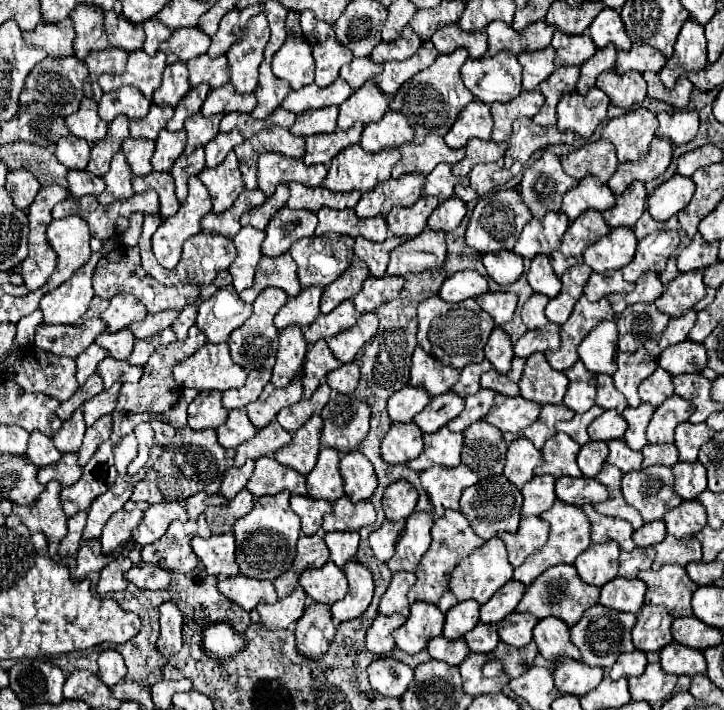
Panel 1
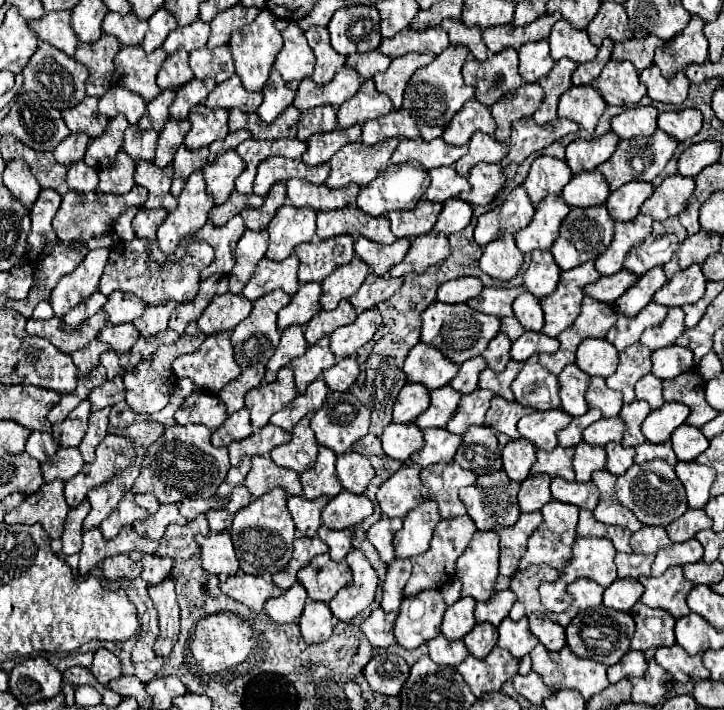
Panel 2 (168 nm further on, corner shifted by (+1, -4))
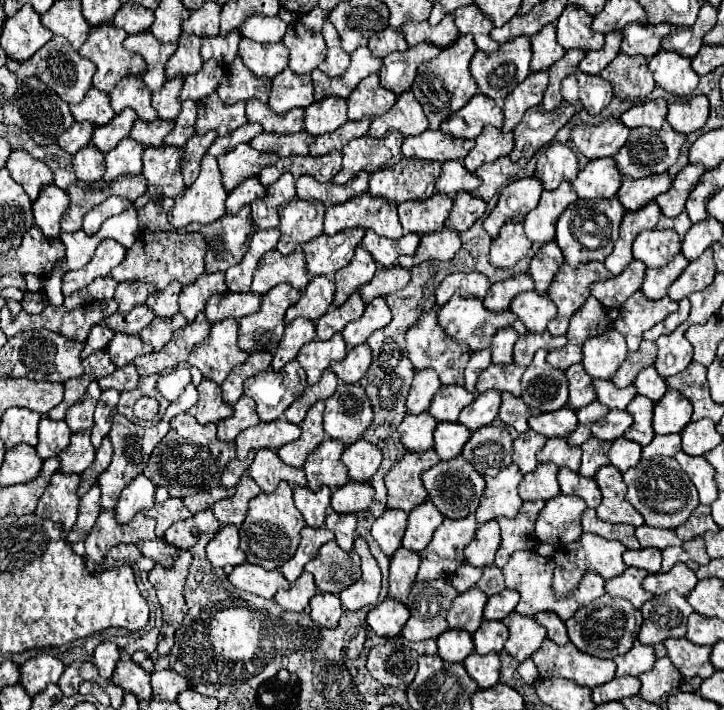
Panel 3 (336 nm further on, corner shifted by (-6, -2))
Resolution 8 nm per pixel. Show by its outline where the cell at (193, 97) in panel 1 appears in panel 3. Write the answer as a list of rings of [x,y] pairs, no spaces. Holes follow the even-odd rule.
[[[215,59],[205,61],[199,73],[187,75],[179,99],[181,101],[185,101],[185,99],[199,101],[199,99],[211,95],[217,89],[221,77],[223,77],[223,65],[221,63],[215,63]]]

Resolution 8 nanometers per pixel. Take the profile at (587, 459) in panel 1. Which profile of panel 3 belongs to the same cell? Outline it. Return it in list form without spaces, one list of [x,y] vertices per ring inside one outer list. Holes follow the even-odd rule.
[[[595,437],[587,439],[581,449],[583,449],[583,459],[581,459],[581,467],[579,467],[579,473],[583,477],[593,477],[597,473],[599,467],[607,465],[609,463],[609,447],[611,443],[607,441],[599,441]]]

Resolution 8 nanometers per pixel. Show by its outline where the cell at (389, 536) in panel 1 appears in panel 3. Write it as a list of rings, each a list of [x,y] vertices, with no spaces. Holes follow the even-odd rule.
[[[387,509],[373,523],[371,535],[375,537],[379,547],[387,553],[387,557],[391,557],[401,547],[401,539],[405,535],[405,525],[407,525],[407,515],[403,511],[397,511],[397,509],[395,511]]]

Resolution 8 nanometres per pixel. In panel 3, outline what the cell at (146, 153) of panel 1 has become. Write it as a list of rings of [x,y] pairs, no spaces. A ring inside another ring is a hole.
[[[137,119],[133,129],[131,129],[131,137],[139,143],[143,143],[145,147],[159,147],[165,139],[165,135],[171,131],[173,121],[163,121],[163,119],[153,119],[153,121],[141,121]]]

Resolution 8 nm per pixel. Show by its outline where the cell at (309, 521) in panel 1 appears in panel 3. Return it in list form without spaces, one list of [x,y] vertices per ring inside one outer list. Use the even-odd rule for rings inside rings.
[[[293,485],[293,497],[295,497],[295,507],[301,511],[305,523],[309,527],[323,527],[325,525],[329,501],[331,501],[329,487],[321,487],[319,491],[311,491],[309,487]]]

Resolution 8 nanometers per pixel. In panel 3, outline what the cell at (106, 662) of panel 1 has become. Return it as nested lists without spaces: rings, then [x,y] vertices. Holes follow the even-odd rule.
[[[99,643],[95,647],[95,653],[93,653],[93,663],[97,665],[99,669],[99,675],[105,677],[105,679],[111,679],[113,675],[113,669],[117,665],[117,661],[121,659],[121,653],[119,653],[119,647],[115,643]]]

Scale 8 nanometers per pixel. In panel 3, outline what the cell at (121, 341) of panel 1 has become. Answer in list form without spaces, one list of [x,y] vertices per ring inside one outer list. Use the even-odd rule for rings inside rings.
[[[147,305],[133,307],[127,315],[115,313],[105,319],[107,327],[113,329],[115,333],[127,333],[127,335],[137,335],[143,327],[147,327],[155,319],[155,313]]]

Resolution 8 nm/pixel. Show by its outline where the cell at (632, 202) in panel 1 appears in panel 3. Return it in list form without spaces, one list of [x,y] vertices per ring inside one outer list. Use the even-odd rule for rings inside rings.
[[[669,173],[651,175],[651,177],[643,177],[643,179],[623,179],[623,185],[621,185],[617,197],[627,211],[637,211],[645,203],[655,199],[657,195],[669,191],[671,181],[673,179],[669,177]]]

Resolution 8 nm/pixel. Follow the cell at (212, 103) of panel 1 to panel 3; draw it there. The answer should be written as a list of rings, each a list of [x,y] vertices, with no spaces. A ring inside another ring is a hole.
[[[237,57],[233,63],[225,67],[225,75],[217,87],[217,93],[225,105],[249,99],[259,99],[267,103],[271,93],[271,79],[251,75],[251,71],[247,71],[243,61]]]

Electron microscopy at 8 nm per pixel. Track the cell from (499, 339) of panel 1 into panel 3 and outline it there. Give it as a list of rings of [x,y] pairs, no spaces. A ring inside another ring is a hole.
[[[503,327],[499,333],[495,333],[491,341],[493,363],[497,365],[513,363],[513,345],[517,339],[519,339],[519,333],[513,327]]]

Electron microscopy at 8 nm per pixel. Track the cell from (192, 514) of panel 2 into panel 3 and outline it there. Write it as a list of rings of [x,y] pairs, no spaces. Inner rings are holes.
[[[215,487],[215,489],[211,489],[209,493],[197,493],[195,495],[191,495],[191,497],[183,499],[183,503],[189,507],[189,511],[191,511],[191,513],[199,513],[199,511],[209,509],[217,499],[227,497],[227,495],[229,495],[229,493],[227,493],[223,487]]]

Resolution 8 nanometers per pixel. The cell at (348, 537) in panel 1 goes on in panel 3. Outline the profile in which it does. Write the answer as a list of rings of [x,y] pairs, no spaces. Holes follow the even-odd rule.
[[[331,511],[325,519],[325,527],[329,531],[335,533],[335,541],[343,551],[351,551],[353,549],[353,541],[355,541],[355,515],[337,515],[335,511]]]

